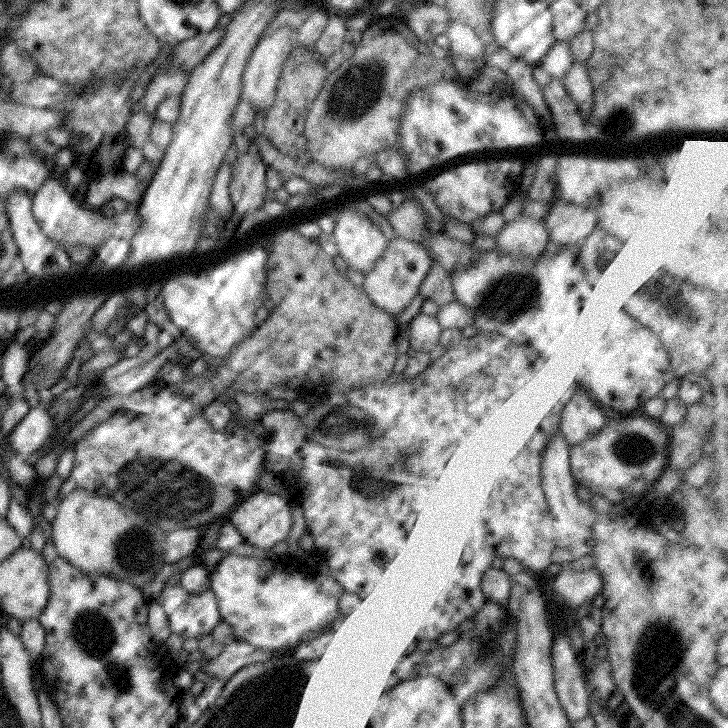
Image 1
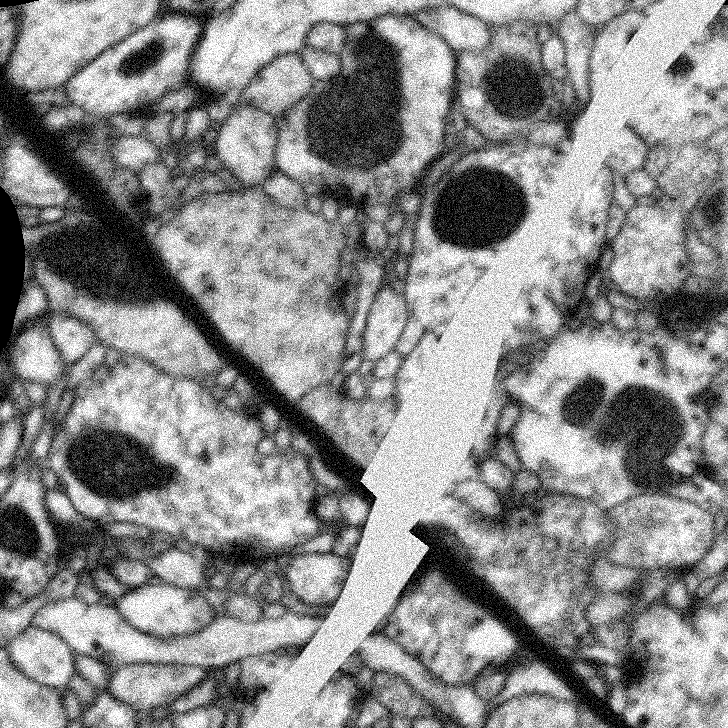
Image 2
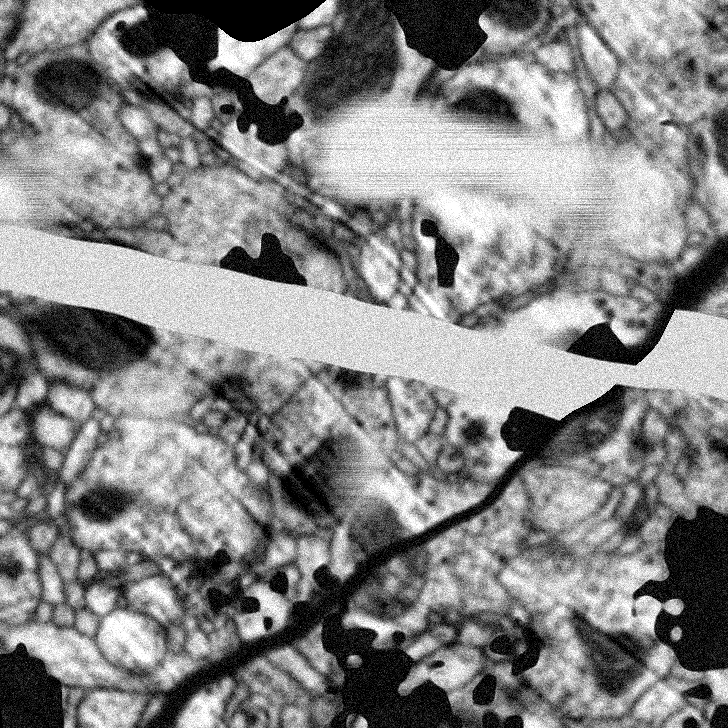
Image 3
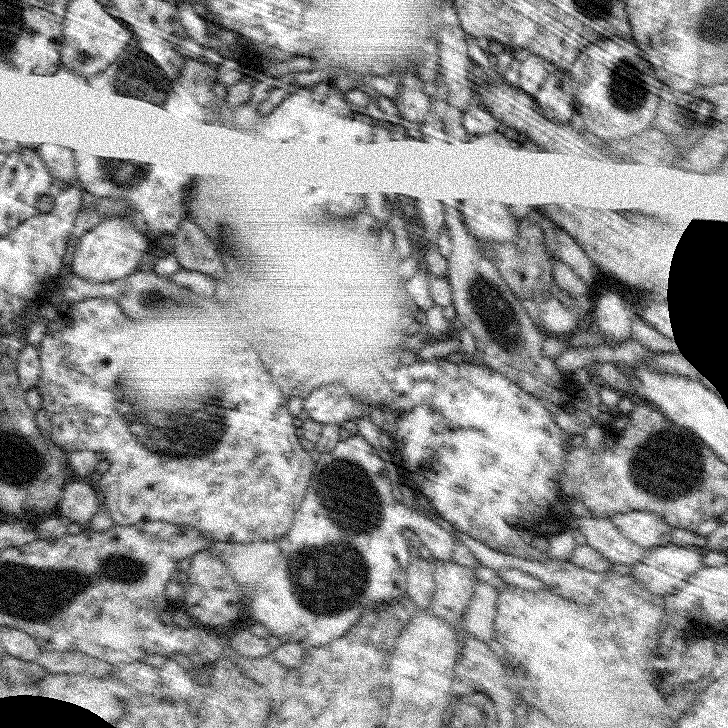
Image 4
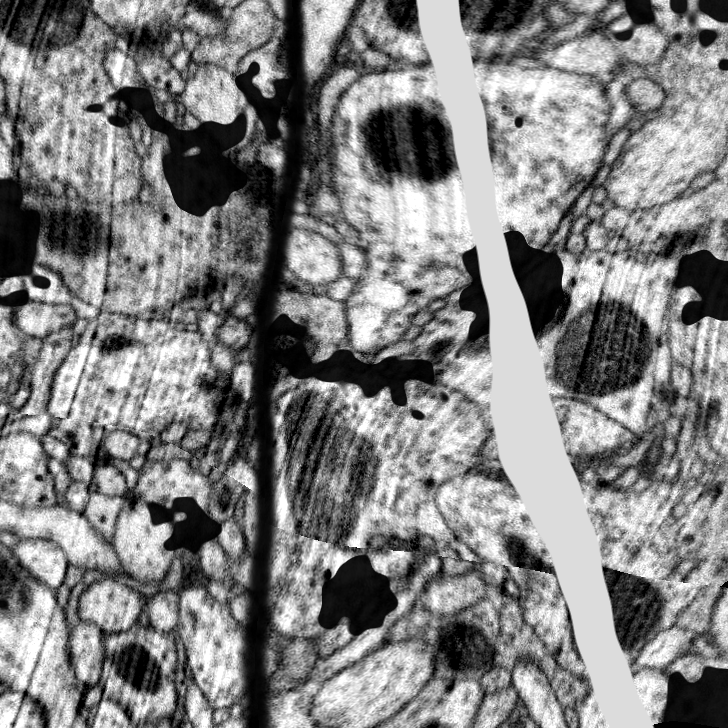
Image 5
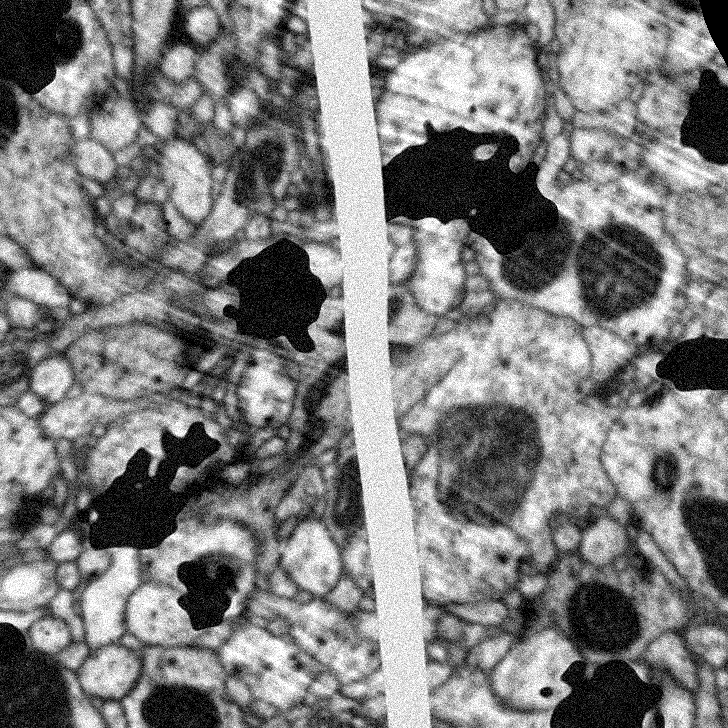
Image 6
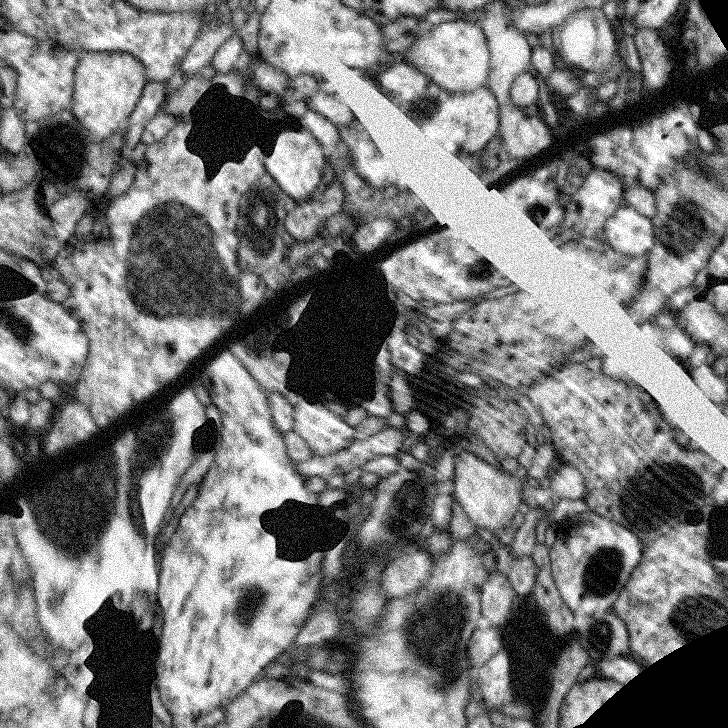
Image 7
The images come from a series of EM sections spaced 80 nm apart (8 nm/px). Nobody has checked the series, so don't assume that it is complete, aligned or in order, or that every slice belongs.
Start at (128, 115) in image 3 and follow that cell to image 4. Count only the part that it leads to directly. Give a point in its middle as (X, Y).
(532, 72)

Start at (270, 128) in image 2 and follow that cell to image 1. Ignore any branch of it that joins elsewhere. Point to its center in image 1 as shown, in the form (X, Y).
(248, 181)

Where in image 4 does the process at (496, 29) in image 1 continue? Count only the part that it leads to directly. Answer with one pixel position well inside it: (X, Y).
(649, 529)

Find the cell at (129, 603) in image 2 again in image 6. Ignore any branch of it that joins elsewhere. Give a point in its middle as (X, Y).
(161, 617)

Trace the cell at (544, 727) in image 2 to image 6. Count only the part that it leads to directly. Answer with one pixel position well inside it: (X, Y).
(541, 675)

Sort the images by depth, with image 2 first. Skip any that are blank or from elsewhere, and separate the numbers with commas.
2, 3, 5, 7, 6, 4, 1

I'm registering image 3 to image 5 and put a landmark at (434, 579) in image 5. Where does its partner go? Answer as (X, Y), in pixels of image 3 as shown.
(443, 650)

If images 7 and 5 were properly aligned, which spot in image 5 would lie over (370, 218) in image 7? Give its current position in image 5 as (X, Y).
(185, 436)

